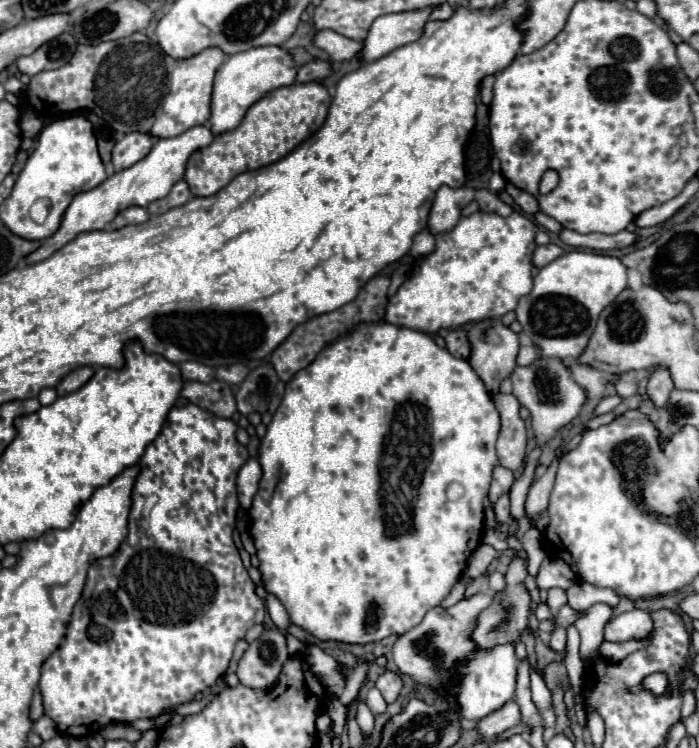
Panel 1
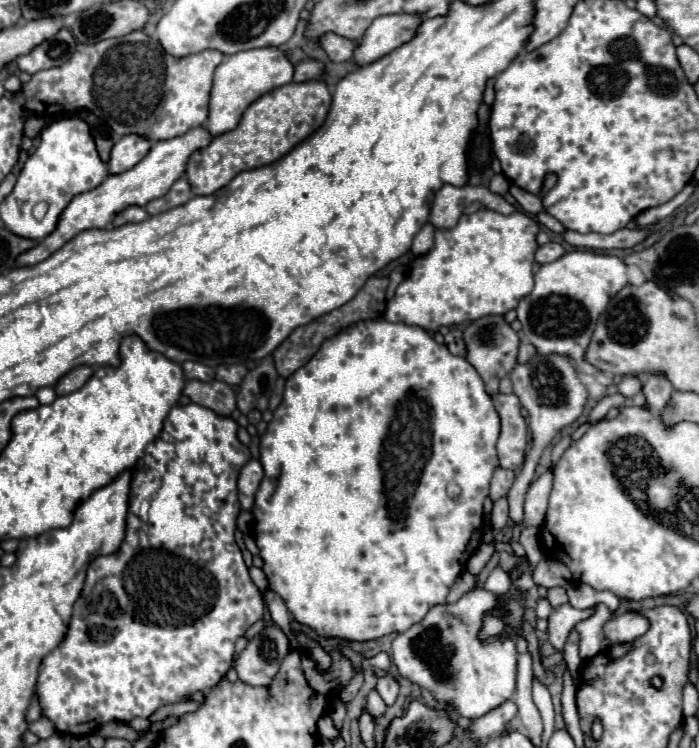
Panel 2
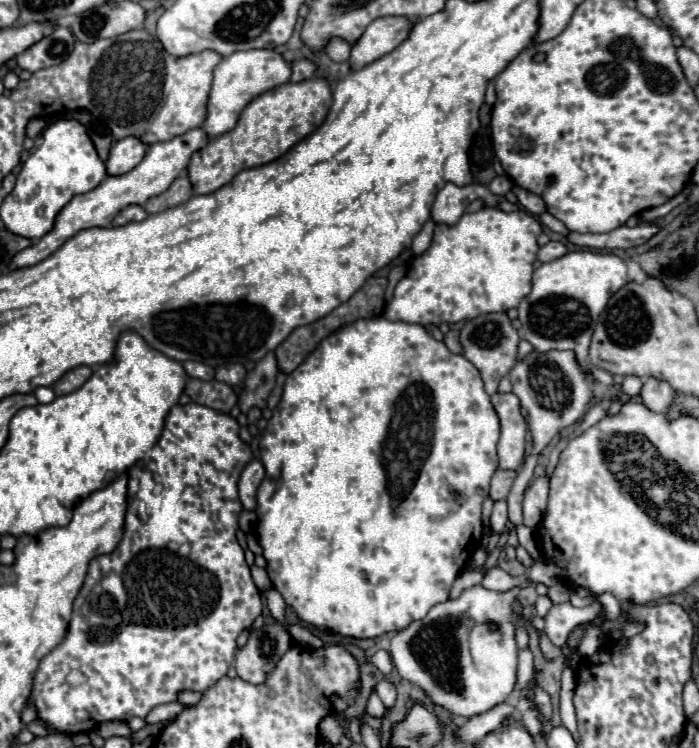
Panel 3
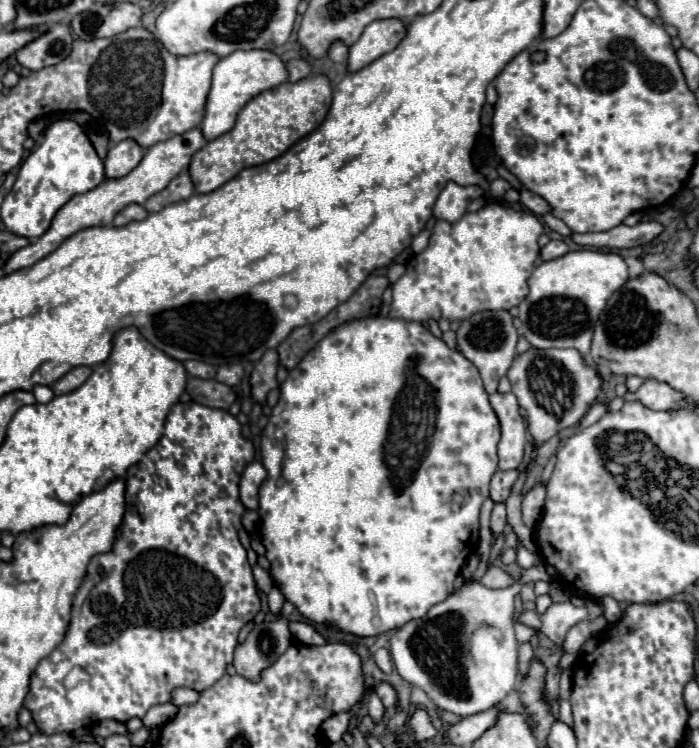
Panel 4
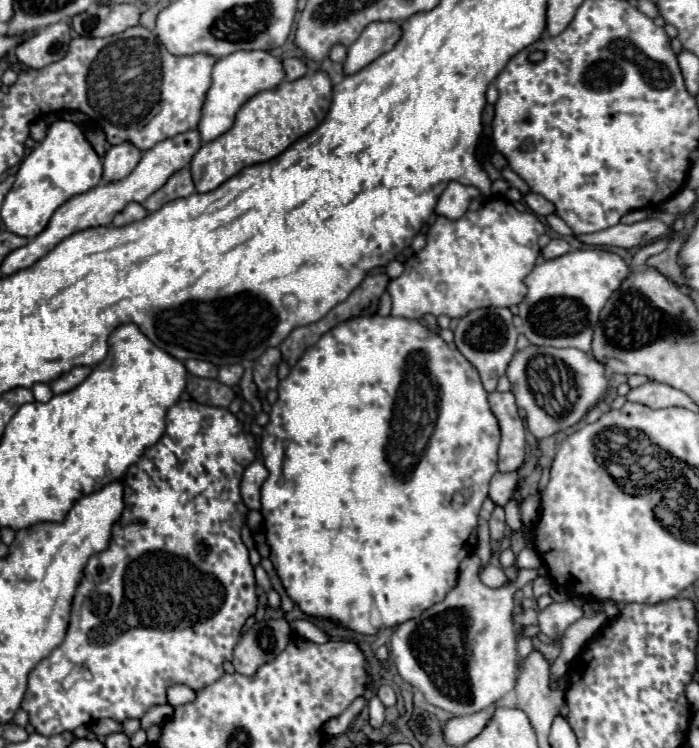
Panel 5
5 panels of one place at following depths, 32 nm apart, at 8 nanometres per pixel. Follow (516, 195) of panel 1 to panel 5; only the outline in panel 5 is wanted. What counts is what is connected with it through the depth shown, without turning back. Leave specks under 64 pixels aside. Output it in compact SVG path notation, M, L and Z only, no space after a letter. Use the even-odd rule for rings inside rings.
M528 192L524 194L524 200L528 204L528 208L532 208L532 212L540 214L540 216L548 216L548 214L554 214L554 204L550 200L546 200L544 196L540 194L534 194L534 192Z

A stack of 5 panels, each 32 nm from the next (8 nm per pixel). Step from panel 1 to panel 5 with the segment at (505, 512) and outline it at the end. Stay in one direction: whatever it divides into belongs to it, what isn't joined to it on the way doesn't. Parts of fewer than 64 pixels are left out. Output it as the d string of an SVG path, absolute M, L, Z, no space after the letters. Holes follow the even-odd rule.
M496 506L496 508L494 508L494 512L492 512L492 518L490 518L490 540L492 540L492 542L502 540L504 530L506 530L506 522L504 522L504 508Z

